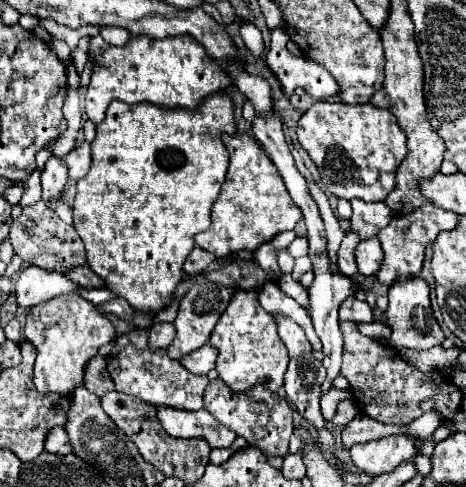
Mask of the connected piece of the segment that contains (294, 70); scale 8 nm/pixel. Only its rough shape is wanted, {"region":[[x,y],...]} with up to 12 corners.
{"region":[[283,26],[269,30],[265,62],[287,98],[297,86],[317,100],[337,94],[321,64],[287,50]]}

